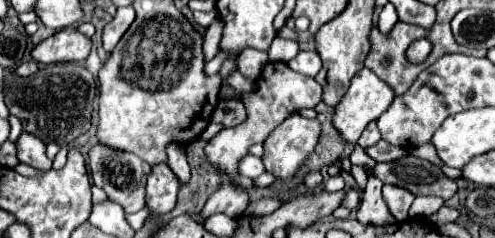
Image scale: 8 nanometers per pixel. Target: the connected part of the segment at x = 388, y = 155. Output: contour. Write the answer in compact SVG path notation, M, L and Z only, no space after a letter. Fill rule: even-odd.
M379 141L377 145L365 149L365 153L367 153L371 159L375 159L377 163L381 163L381 161L397 161L397 159L401 159L403 155L407 155L407 149L395 147L395 145L391 145L391 143L387 143L387 141Z

